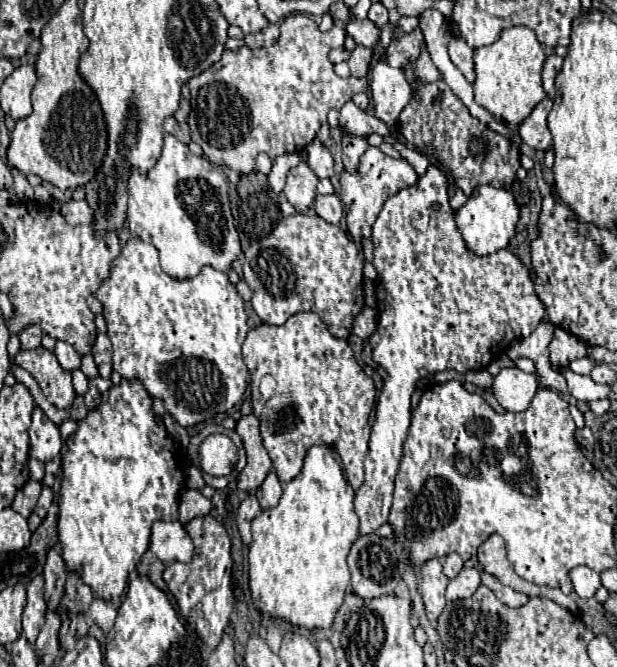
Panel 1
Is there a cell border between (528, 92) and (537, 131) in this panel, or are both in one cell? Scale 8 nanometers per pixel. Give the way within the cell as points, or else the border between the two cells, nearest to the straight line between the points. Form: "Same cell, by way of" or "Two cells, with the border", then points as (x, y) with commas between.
Two cells, with the border (518, 127), (546, 96)

